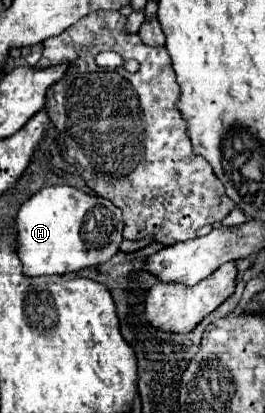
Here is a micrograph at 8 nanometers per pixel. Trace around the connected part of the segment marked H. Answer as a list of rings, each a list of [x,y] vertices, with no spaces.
[[[70,185],[44,187],[18,211],[16,249],[28,277],[76,273],[86,267],[102,265],[114,257],[122,241],[122,229],[122,211],[114,207],[114,203],[82,193]]]

